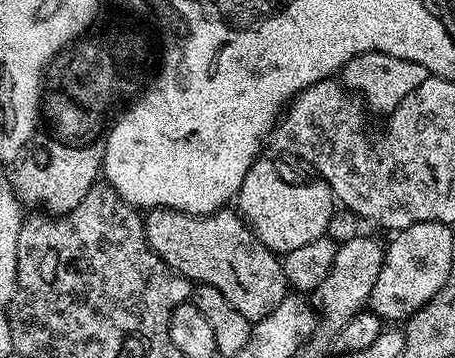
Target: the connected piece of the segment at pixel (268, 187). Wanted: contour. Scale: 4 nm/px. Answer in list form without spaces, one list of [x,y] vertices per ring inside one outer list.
[[[266,156],[258,157],[247,168],[243,184],[235,199],[236,209],[245,223],[253,230],[253,235],[278,256],[283,256],[311,240],[326,237],[329,221],[333,218],[335,199],[326,182],[292,182]]]

